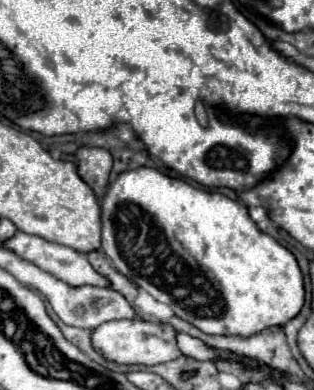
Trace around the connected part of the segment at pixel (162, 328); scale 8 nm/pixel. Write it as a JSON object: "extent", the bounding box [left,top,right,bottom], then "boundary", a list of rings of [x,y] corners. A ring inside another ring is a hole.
{"extent":[92,317,182,365],"boundary":[[[134,317],[130,321],[114,321],[114,323],[102,323],[92,333],[92,343],[102,355],[110,361],[124,363],[124,365],[156,365],[166,363],[172,359],[182,357],[178,345],[176,345],[176,329],[166,323],[150,323],[140,317]]]}

